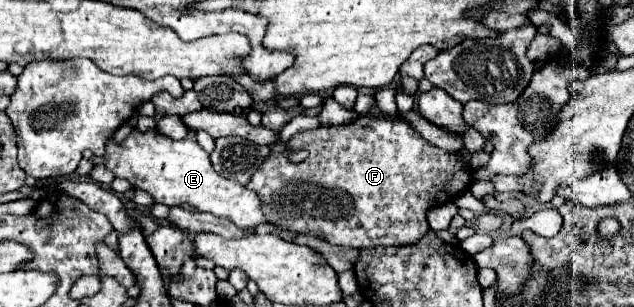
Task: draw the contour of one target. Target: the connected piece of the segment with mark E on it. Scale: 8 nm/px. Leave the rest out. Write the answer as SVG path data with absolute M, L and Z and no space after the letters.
M154 129L146 131L146 133L132 131L126 137L124 145L118 145L112 139L108 139L106 159L108 159L106 167L116 177L130 181L132 187L144 189L146 193L150 193L154 197L156 203L164 203L168 207L190 205L196 211L206 211L216 217L226 217L236 227L240 227L244 231L256 229L258 225L272 225L292 239L302 235L302 233L282 229L280 225L270 223L262 211L262 201L260 201L258 193L240 185L238 181L226 179L220 173L216 173L210 163L210 155L196 143L196 133L188 133L184 139L176 141L176 139L158 135Z

